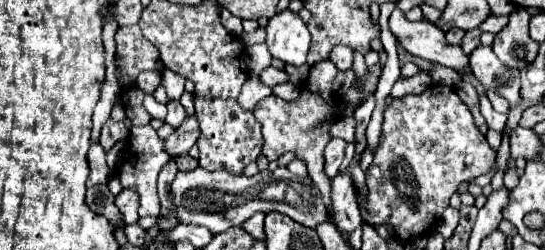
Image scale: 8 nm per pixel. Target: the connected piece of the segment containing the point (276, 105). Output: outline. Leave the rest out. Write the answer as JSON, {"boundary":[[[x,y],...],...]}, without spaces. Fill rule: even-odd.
{"boundary":[[[326,59],[322,63],[316,63],[316,65],[310,67],[310,77],[306,79],[304,87],[300,89],[298,99],[286,101],[286,99],[280,99],[276,95],[270,95],[270,97],[262,99],[254,109],[254,117],[260,121],[262,135],[264,135],[262,153],[270,161],[276,161],[280,155],[290,151],[300,161],[306,163],[310,179],[314,181],[314,185],[322,193],[322,201],[328,209],[328,221],[330,223],[334,223],[334,219],[332,219],[332,197],[330,197],[332,179],[324,171],[324,147],[330,141],[328,129],[334,123],[334,119],[338,119],[338,113],[340,113],[338,95],[332,91],[336,75],[338,75],[338,69],[330,59]]]}

